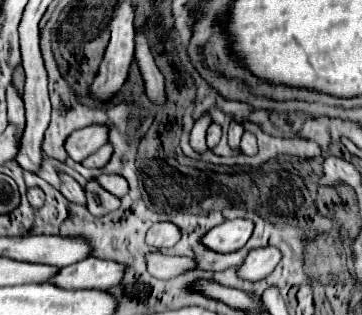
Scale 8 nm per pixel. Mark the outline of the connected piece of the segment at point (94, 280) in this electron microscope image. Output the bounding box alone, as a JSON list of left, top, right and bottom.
[51,257,125,289]

